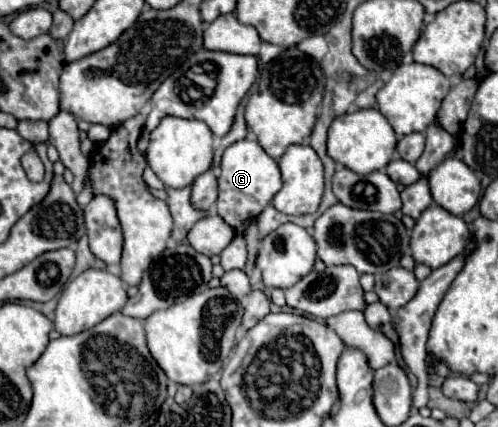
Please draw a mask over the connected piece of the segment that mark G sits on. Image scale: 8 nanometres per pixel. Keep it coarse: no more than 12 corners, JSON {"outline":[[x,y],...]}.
{"outline":[[254,139],[220,163],[218,215],[242,235],[280,191],[278,163]]}

